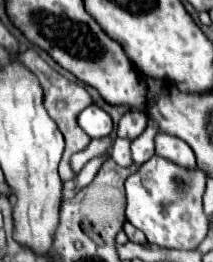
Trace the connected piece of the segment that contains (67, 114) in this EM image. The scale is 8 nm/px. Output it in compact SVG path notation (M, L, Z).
M29 48L29 50L23 52L21 58L23 58L21 62L23 62L23 64L25 64L25 66L27 66L27 68L39 78L39 82L41 82L41 86L43 86L43 90L45 90L45 108L47 108L49 116L57 122L57 126L59 126L59 130L61 130L61 134L63 134L63 138L65 138L65 152L63 152L58 170L63 182L71 180L74 177L74 173L71 173L71 166L69 166L69 158L71 158L71 154L75 154L77 150L85 150L87 144L91 142L91 138L79 128L79 124L77 124L77 116L79 116L79 112L81 112L83 108L91 106L93 100L91 100L89 92L87 92L83 86L79 86L79 84L67 80L65 76L61 76L59 72L55 72L55 70L53 70L53 68L51 68L51 66L39 56L37 50Z

